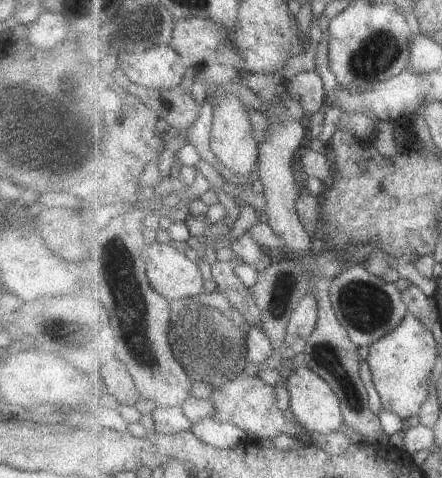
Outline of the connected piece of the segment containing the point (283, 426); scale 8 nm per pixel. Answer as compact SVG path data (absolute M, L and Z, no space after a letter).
M244 372L237 378L229 380L222 386L214 387L210 397L215 406L216 421L231 423L242 428L250 436L260 439L274 439L280 434L289 432L291 421L286 416L286 411L277 408L277 390L275 385L267 385L259 376L249 376Z

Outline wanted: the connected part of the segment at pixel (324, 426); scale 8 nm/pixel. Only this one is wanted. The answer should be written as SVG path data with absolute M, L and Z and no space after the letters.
M306 364L299 366L286 379L286 389L290 395L289 410L295 420L310 433L331 434L340 430L344 423L344 412L339 396L333 390L332 384L313 372Z

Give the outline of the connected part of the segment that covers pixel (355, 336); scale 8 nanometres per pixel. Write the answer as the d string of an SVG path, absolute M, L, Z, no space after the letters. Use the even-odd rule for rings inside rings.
M362 264L355 265L335 278L330 288L330 297L337 318L349 332L353 344L358 347L368 347L381 340L385 334L397 328L408 313L396 283L385 282L382 277L371 274Z

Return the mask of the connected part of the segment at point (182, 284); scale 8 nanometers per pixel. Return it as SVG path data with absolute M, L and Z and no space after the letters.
M170 243L147 244L145 262L153 290L171 301L199 295L205 290L205 278L197 262L189 260Z

